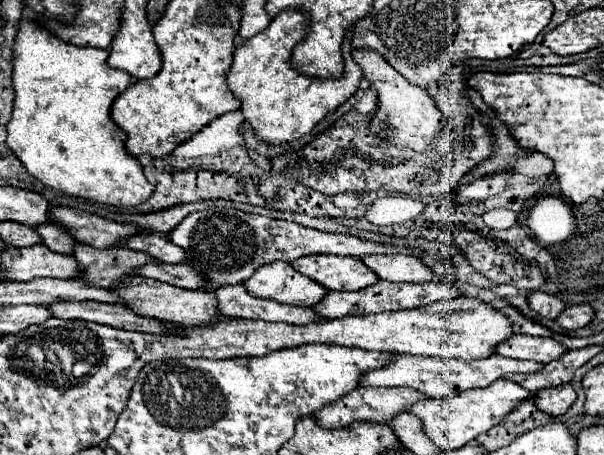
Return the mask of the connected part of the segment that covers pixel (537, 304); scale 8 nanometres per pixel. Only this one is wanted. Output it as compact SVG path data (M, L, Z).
M532 291L530 293L530 307L536 313L540 313L542 317L556 319L566 309L566 303L554 295L546 295L542 291Z

